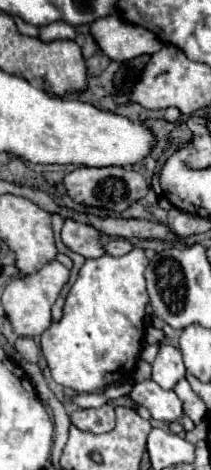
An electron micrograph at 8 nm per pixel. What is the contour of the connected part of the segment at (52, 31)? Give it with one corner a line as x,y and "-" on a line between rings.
52,22
48,26
44,26
38,34
40,40
44,42
50,42
50,40
56,40
56,38
70,38
74,40
78,36
78,30
66,22

